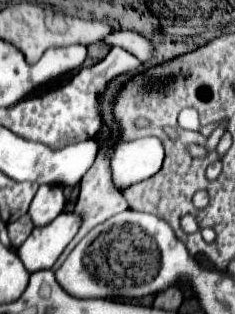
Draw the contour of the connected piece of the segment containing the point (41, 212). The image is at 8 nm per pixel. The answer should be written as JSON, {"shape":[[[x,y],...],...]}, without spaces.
{"shape":[[[42,185],[34,195],[28,215],[32,217],[34,227],[44,227],[54,221],[64,209],[64,195],[58,185]]]}

